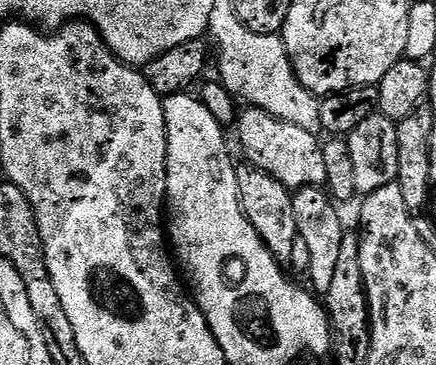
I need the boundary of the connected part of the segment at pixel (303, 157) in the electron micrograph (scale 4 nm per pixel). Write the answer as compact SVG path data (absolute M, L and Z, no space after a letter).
M249 105L239 112L235 127L240 134L240 147L248 158L245 160L251 166L270 173L270 177L286 185L289 191L295 193L302 187L325 186L326 164L321 140L316 140L317 132L298 129L298 125L290 125L290 121L278 121L270 113Z

